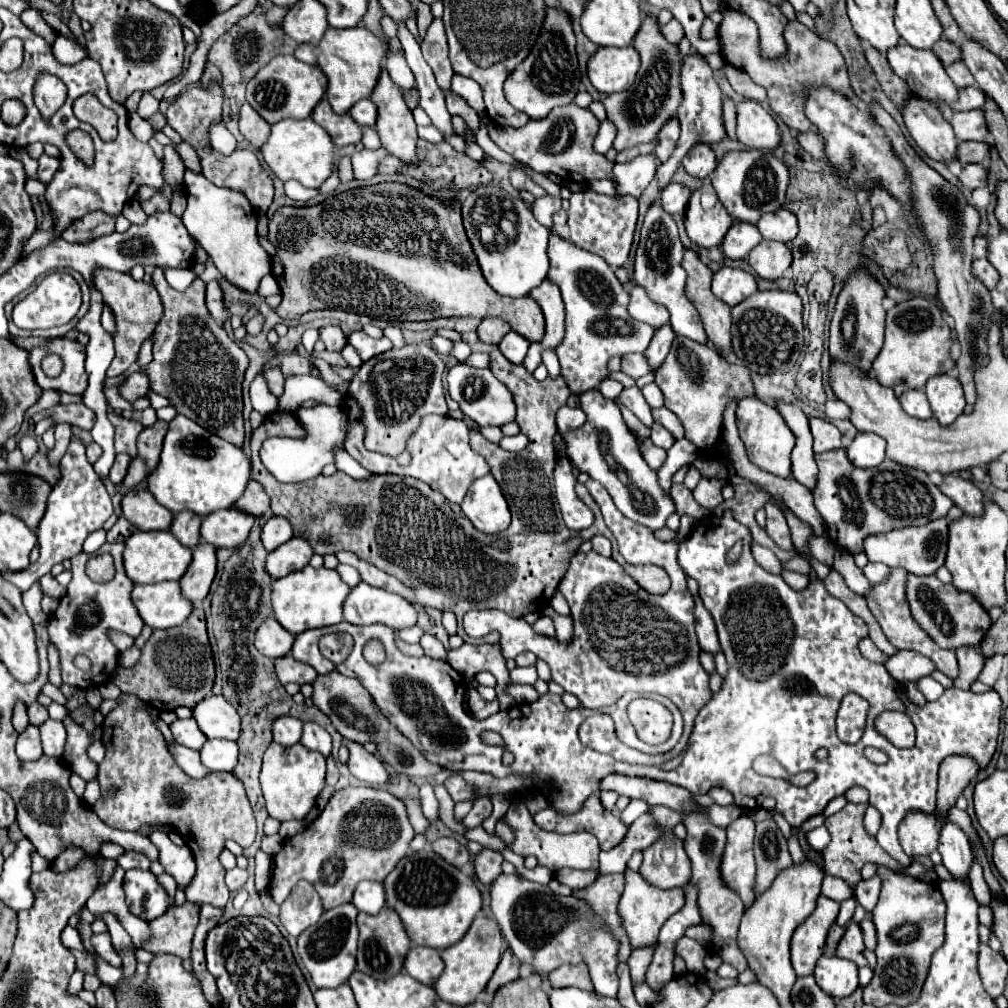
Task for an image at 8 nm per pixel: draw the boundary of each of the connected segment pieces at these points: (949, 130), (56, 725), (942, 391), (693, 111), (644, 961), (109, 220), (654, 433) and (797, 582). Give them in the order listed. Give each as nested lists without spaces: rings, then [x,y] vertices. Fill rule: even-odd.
[[[921,98],[909,100],[903,112],[909,134],[915,144],[933,160],[955,162],[957,160],[957,136],[953,134],[953,126],[941,116],[939,110],[933,110]]]
[[[47,720],[39,726],[41,730],[41,744],[43,744],[43,754],[47,756],[61,756],[63,754],[63,740],[65,740],[65,728],[63,722]]]
[[[947,374],[929,378],[927,398],[933,410],[933,418],[937,418],[943,426],[951,424],[965,408],[965,396],[959,380]]]
[[[687,56],[683,60],[683,68],[681,68],[681,88],[683,88],[683,102],[679,106],[679,122],[681,122],[681,138],[677,142],[677,150],[673,152],[671,160],[659,166],[659,188],[663,190],[673,172],[677,170],[679,162],[683,160],[683,156],[687,154],[687,150],[697,144],[717,144],[721,142],[727,134],[725,134],[725,126],[723,126],[723,96],[721,90],[717,86],[717,82],[713,80],[713,70],[709,68],[709,64],[701,58],[701,56]]]
[[[651,944],[651,946],[641,946],[641,948],[635,948],[631,958],[629,958],[629,968],[631,968],[631,978],[633,978],[633,984],[641,984],[645,982],[645,970],[653,958],[653,952],[655,952],[657,944]]]
[[[97,210],[97,212],[83,216],[81,220],[75,220],[73,224],[69,224],[61,232],[61,238],[69,240],[69,242],[87,242],[97,236],[111,234],[115,230],[115,220],[117,220],[117,216]]]
[[[653,424],[653,428],[651,428],[651,440],[653,440],[653,444],[655,446],[661,446],[661,448],[665,448],[665,450],[669,450],[671,446],[673,446],[673,442],[675,442],[675,438],[671,436],[671,432],[669,430],[665,430],[661,424]]]
[[[785,570],[781,576],[797,592],[801,592],[801,590],[805,590],[809,586],[809,576],[803,576],[803,574],[797,574],[797,572],[791,572],[791,570]]]

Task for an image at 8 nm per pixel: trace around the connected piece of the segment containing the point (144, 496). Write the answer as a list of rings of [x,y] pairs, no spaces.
[[[129,490],[121,500],[121,508],[137,530],[167,530],[171,526],[173,514],[157,504],[149,490]]]

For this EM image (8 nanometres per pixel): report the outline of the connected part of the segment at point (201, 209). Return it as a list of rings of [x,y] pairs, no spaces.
[[[185,170],[185,196],[187,210],[181,216],[187,232],[207,250],[217,270],[239,290],[257,294],[259,282],[271,272],[269,254],[261,248],[257,238],[257,216],[249,200],[241,192],[217,188],[203,174]]]

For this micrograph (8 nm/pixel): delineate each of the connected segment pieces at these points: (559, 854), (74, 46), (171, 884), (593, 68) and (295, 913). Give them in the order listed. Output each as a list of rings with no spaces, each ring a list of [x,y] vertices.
[[[513,802],[505,814],[503,820],[515,834],[513,842],[505,842],[509,850],[513,850],[519,856],[535,856],[541,866],[547,866],[551,872],[557,872],[561,868],[573,868],[573,870],[599,870],[597,854],[599,854],[599,842],[589,832],[573,832],[573,834],[557,834],[557,832],[545,832],[529,814],[527,806],[523,802]]]
[[[57,34],[59,38],[55,38],[53,42],[53,52],[57,54],[59,62],[65,62],[65,64],[75,64],[75,62],[81,62],[85,58],[89,58],[89,52],[87,52],[87,46],[81,44],[77,38],[73,40],[65,40],[63,34]]]
[[[168,874],[159,875],[159,876],[157,876],[157,879],[158,879],[159,883],[165,888],[165,890],[167,891],[167,893],[169,895],[168,908],[171,908],[173,906],[177,884],[176,884],[175,880]]]
[[[633,46],[599,48],[587,62],[587,76],[601,94],[627,90],[639,70],[639,54]]]
[[[301,880],[297,886],[291,890],[289,898],[281,904],[281,924],[291,936],[299,936],[305,928],[313,926],[323,914],[321,898],[315,892],[315,888]]]

